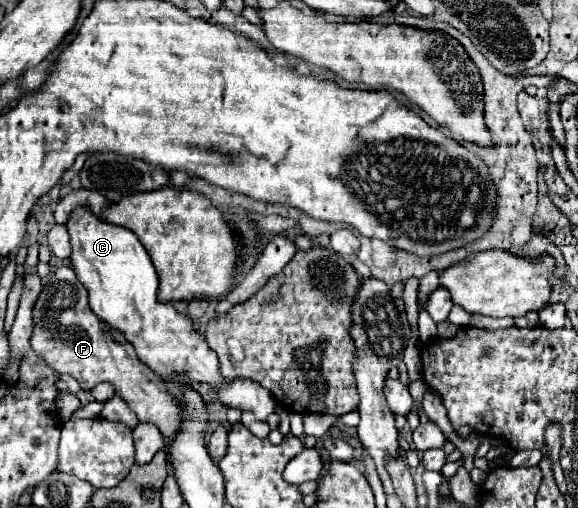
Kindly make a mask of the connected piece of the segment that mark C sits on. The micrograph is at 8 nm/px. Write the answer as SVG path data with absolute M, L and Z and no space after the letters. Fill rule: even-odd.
M78 207L70 215L66 227L72 243L72 269L88 291L90 309L110 329L124 333L124 339L136 349L138 359L148 365L154 375L176 383L210 383L218 391L222 405L252 411L258 419L266 419L274 413L276 401L260 383L250 383L250 379L220 383L218 357L210 351L204 335L198 333L192 319L180 313L174 305L160 305L156 301L156 269L130 229L102 221L86 207Z

